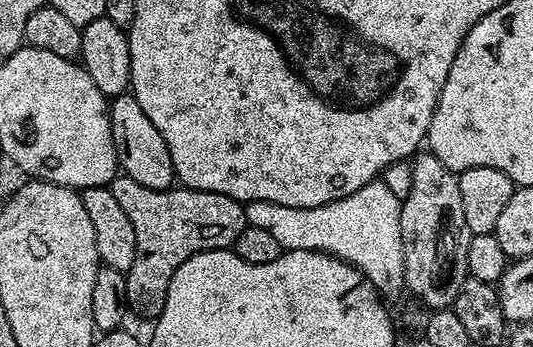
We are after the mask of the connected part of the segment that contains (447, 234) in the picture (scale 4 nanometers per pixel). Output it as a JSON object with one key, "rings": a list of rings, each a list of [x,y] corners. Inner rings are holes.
{"rings":[[[424,152],[412,162],[414,185],[410,196],[402,199],[400,219],[402,220],[402,244],[404,245],[404,285],[411,297],[419,298],[429,310],[447,310],[453,305],[467,280],[466,252],[470,249],[472,233],[466,228],[466,215],[462,209],[462,192],[458,192],[458,177],[442,160],[430,152]]]}

